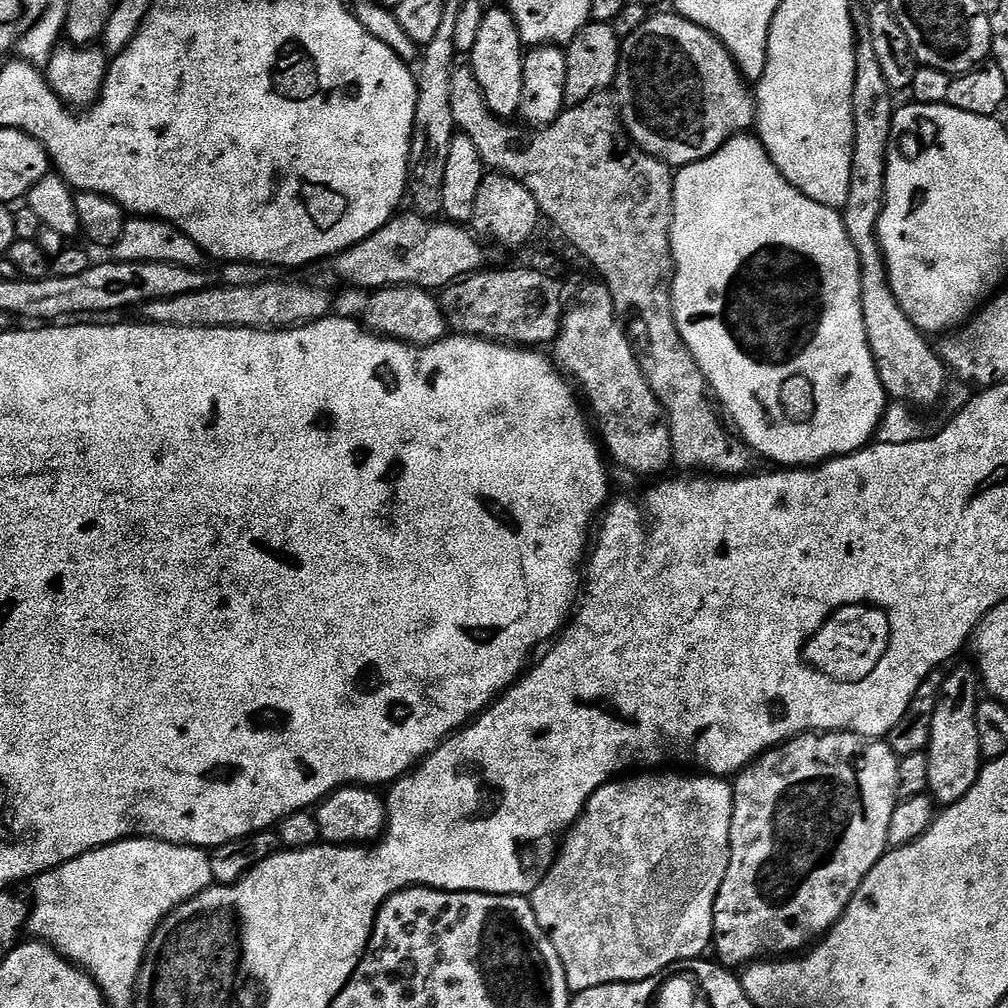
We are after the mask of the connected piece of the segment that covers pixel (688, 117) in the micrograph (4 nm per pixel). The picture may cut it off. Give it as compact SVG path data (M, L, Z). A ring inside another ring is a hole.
M660 10L649 15L648 20L642 22L642 26L638 26L638 30L634 30L634 34L623 37L620 45L620 61L618 62L614 95L616 97L616 107L620 109L620 121L624 123L624 128L631 140L642 151L649 152L654 158L658 158L664 164L679 170L685 168L687 164L710 158L730 138L747 133L753 127L756 118L756 101L753 89L740 75L740 67L736 65L734 58L726 50L726 46L722 46L722 42L718 42L718 38L714 38L714 34L710 34L702 26L690 22L685 16L673 14L671 11L669 11L670 13L664 11Z

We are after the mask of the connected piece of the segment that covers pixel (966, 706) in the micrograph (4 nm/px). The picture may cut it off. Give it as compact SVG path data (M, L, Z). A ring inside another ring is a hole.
M956 668L952 673L949 671L944 677L939 698L938 710L934 710L932 737L926 749L930 758L928 792L937 805L947 806L966 798L982 767L976 721L976 705L982 699L982 681L977 669Z

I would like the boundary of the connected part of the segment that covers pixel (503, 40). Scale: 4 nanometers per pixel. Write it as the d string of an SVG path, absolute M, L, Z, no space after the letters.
M489 7L482 18L482 27L478 29L478 38L470 53L470 63L474 70L474 78L478 78L478 86L484 95L484 101L496 116L512 118L519 113L522 102L522 66L524 65L524 54L526 45L518 34L518 26L514 18L509 14L507 7Z

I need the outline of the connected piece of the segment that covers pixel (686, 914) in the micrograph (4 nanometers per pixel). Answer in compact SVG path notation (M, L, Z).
M652 770L647 774L632 774L603 784L586 802L582 814L563 837L556 853L556 861L550 866L542 882L538 882L538 886L531 892L534 918L538 918L538 926L542 926L554 950L558 950L558 958L562 958L562 970L566 970L569 993L585 992L594 986L629 984L654 978L654 974L666 970L666 966L674 962L695 960L703 957L707 948L709 951L712 944L714 902L718 898L718 890L722 890L726 870L730 870L730 822L736 799L732 793L733 785L727 779L707 774L683 776L680 772L683 771Z

